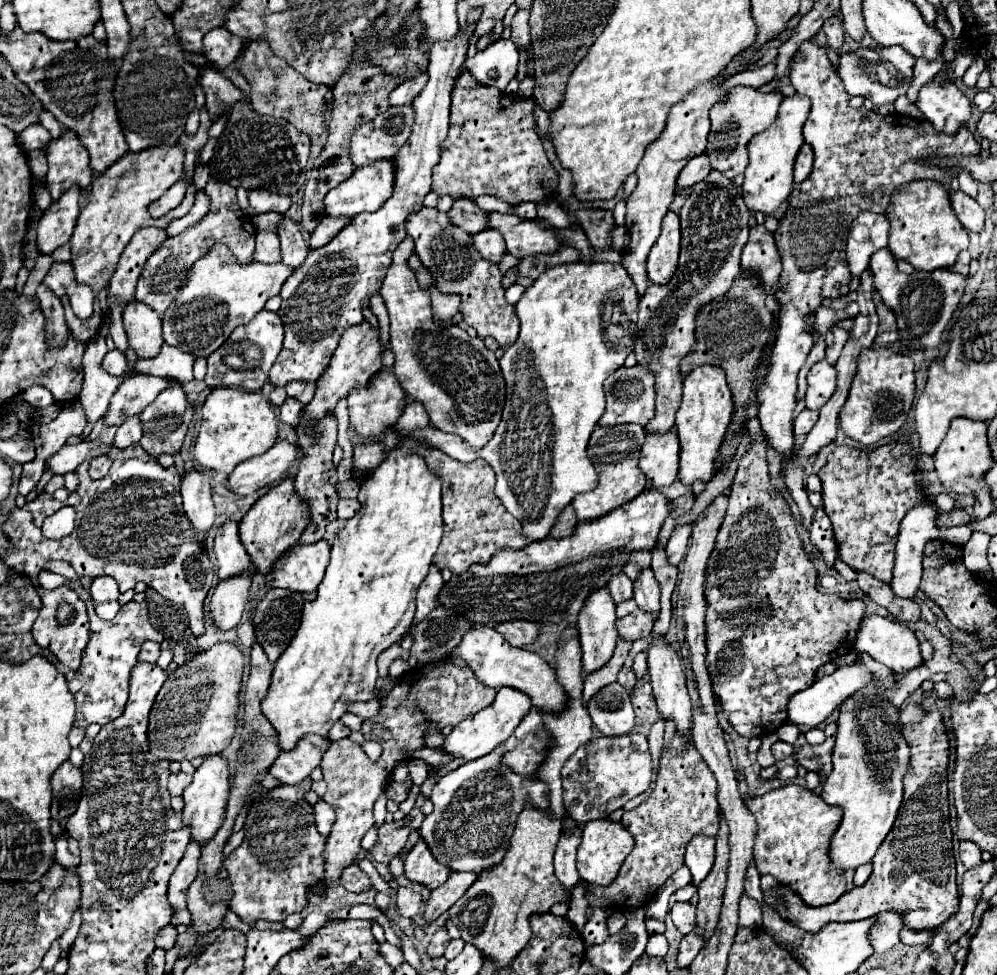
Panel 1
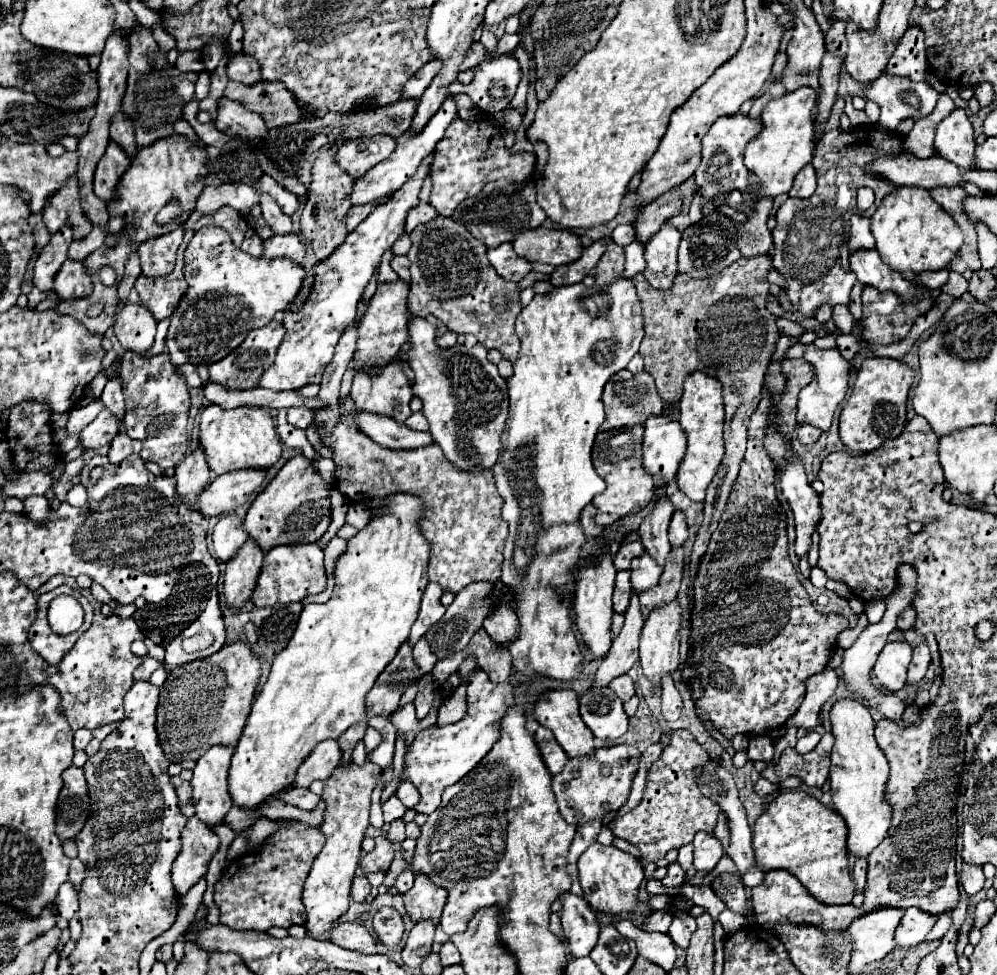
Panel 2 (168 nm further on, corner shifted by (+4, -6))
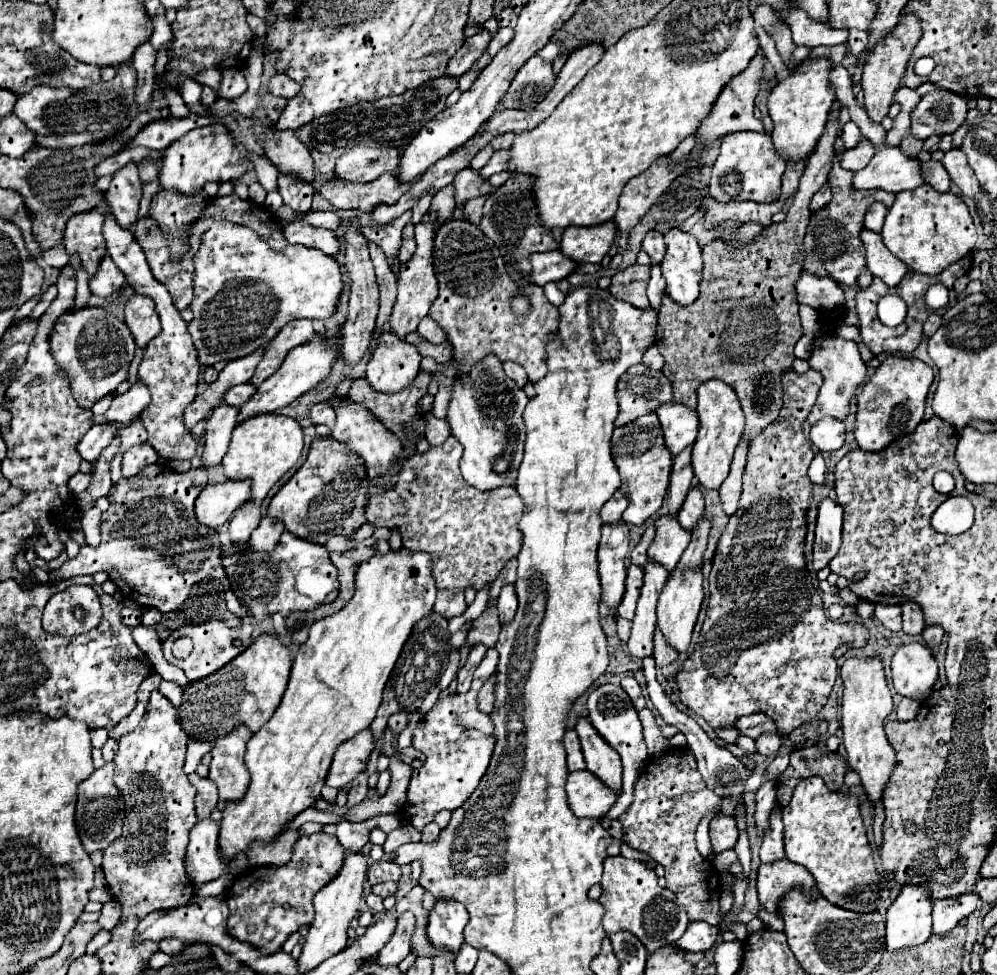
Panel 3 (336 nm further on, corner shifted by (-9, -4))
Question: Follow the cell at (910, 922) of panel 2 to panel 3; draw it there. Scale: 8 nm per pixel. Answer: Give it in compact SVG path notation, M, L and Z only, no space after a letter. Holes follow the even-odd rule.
M968 892L952 900L936 900L932 908L932 934L950 932L962 918L972 914L978 908L978 896Z

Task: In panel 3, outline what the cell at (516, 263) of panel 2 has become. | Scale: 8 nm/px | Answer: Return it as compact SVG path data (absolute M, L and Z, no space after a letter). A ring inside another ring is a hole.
M536 252L530 256L530 266L530 278L538 286L558 282L576 268L576 264L570 258L564 258L560 252Z

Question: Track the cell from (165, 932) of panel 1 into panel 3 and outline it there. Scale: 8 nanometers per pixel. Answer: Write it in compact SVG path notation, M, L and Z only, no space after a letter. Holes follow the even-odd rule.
M160 940L160 950L170 956L178 956L182 954L184 944L180 944L180 940Z

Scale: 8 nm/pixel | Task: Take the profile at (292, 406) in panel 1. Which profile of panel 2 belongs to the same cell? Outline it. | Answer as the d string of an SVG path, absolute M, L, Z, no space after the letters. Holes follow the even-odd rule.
M289 408L287 410L287 418L289 418L291 426L305 430L305 428L313 426L315 414L313 414L313 410L307 410L307 408Z

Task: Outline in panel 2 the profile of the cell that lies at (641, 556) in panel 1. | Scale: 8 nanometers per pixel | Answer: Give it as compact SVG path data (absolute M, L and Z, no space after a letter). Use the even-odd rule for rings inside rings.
M633 540L633 542L625 542L619 546L617 554L613 556L613 562L615 562L615 568L617 570L629 570L631 568L631 560L641 556L645 550L643 550L643 544L639 540Z

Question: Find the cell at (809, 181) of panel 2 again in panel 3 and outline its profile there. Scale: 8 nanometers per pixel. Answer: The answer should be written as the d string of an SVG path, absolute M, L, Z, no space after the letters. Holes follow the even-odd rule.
M824 184L814 196L812 196L812 202L810 202L810 210L816 210L816 208L822 208L824 204L828 204L832 198L832 192L830 192L830 186Z

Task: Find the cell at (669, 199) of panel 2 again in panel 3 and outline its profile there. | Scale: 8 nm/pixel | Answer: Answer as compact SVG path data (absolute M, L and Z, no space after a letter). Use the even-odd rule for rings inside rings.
M650 230L642 242L642 248L648 252L648 256L652 258L652 262L662 262L662 256L666 252L666 244L664 244L664 234L658 230Z

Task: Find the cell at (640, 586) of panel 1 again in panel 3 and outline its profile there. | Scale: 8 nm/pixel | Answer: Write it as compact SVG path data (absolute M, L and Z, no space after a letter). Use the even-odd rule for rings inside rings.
M662 516L656 520L656 538L648 548L648 560L662 564L668 572L672 572L688 546L690 532L680 528L678 520L670 516Z

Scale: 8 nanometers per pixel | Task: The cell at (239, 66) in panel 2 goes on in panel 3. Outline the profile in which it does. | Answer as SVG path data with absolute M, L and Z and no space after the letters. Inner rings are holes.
M274 74L270 80L268 80L268 92L274 94L274 96L284 96L284 98L292 98L296 96L298 92L298 84L288 78L286 74Z

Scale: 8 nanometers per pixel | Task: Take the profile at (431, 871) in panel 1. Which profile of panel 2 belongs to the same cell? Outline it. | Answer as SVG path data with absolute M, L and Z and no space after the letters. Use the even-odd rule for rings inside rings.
M417 876L415 886L407 894L403 894L403 900L405 910L413 922L431 920L437 926L447 900L447 890L435 886L429 878Z

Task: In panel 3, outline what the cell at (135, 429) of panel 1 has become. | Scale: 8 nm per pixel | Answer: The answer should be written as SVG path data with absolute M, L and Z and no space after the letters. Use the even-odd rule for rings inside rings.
M138 444L132 446L130 450L124 452L124 460L122 460L122 476L132 476L136 472L140 472L144 466L158 462L158 454L150 444Z

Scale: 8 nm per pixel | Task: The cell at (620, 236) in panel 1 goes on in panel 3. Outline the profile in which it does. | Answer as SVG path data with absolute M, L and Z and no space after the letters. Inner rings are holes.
M650 264L650 280L648 280L648 300L652 304L652 308L660 308L660 300L662 300L662 292L664 292L666 284L664 284L664 276L660 272L660 264Z

